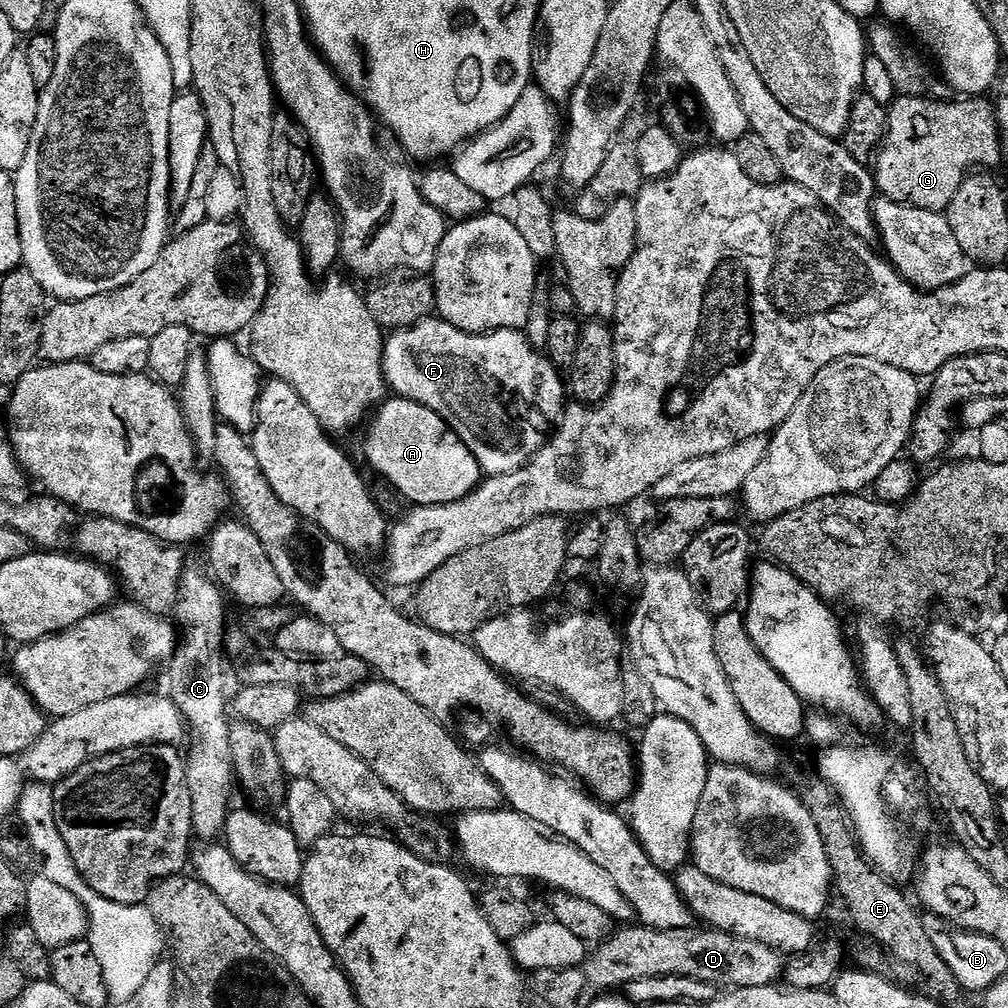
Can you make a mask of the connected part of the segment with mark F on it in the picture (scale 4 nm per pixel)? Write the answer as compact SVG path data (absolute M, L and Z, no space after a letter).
M429 318L419 320L413 328L402 328L393 331L384 341L384 379L387 387L391 391L393 388L396 391L393 393L397 397L425 404L427 408L434 410L434 414L441 416L452 427L454 434L458 434L458 438L462 438L462 442L466 442L470 454L474 454L480 471L485 477L501 476L502 474L510 474L514 470L518 470L523 464L528 463L533 456L536 456L538 450L542 450L544 444L548 443L548 437L556 425L559 424L560 417L564 415L566 407L566 399L564 400L566 384L565 381L564 384L560 381L560 372L561 369L553 364L547 355L541 354L532 347L523 331L515 328L503 328L497 332L463 332L454 326L450 326L442 319Z

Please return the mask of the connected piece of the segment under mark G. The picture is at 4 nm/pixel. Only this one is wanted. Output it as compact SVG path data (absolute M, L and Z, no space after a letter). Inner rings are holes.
M900 94L888 108L888 128L884 132L884 142L874 156L876 191L885 200L943 213L950 206L958 186L962 186L965 176L973 170L995 169L995 164L1000 160L1002 133L991 99L956 98L953 104L948 100L928 99L927 95Z

